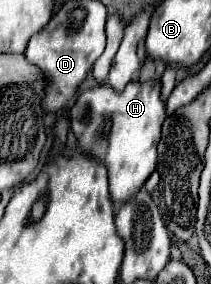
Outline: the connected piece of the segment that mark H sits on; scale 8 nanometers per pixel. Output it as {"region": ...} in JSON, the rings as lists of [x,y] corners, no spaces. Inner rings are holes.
{"region":[[[157,79],[131,81],[121,93],[109,85],[99,85],[83,91],[71,107],[71,127],[79,149],[107,165],[109,191],[115,203],[125,203],[155,171],[163,121],[165,103],[161,101],[161,81]]]}

